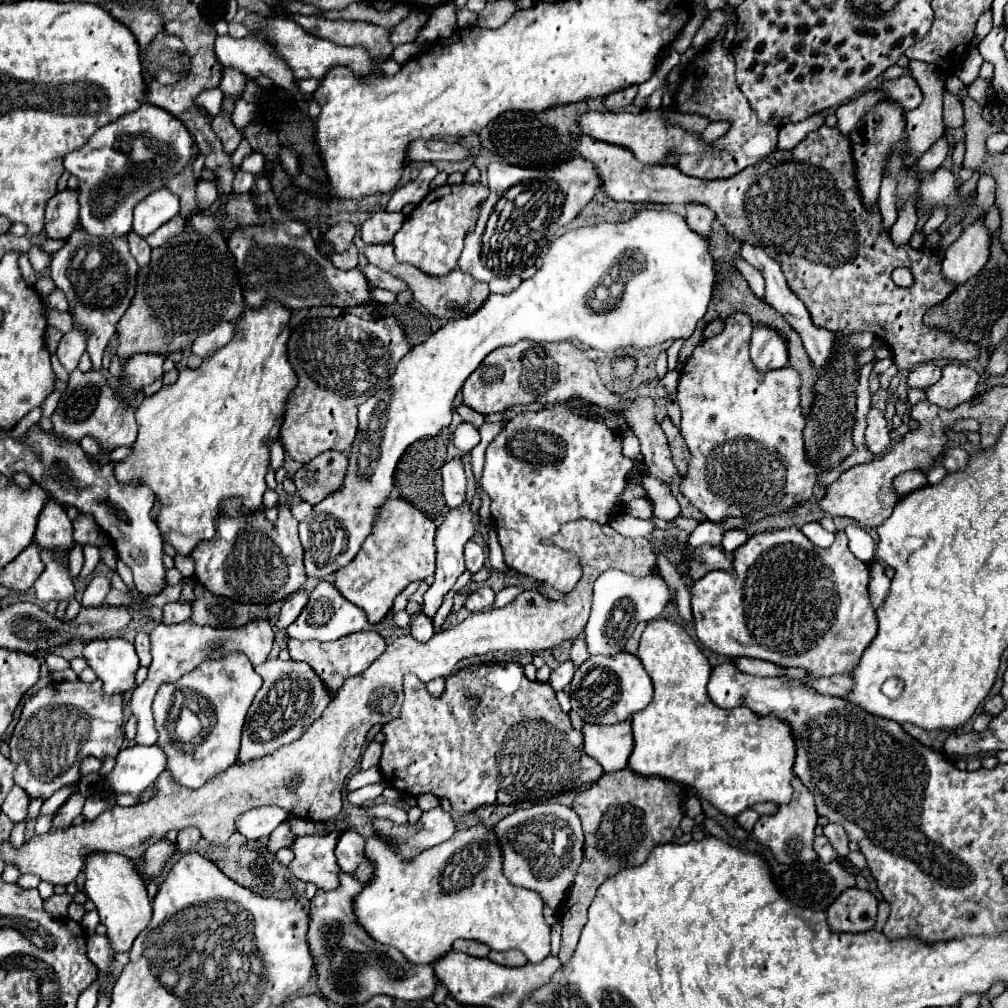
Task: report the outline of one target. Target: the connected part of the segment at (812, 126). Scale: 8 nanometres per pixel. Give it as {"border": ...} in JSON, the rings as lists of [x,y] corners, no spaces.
{"border":[[[814,116],[814,118],[806,118],[804,122],[794,122],[794,124],[786,124],[780,128],[778,132],[778,150],[792,150],[796,148],[808,132],[818,130],[824,124],[824,116]]]}

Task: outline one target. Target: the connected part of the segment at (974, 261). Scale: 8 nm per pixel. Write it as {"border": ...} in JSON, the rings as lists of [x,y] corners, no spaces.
{"border":[[[982,220],[964,228],[962,236],[946,250],[942,260],[942,278],[956,290],[966,284],[988,260],[988,232]]]}

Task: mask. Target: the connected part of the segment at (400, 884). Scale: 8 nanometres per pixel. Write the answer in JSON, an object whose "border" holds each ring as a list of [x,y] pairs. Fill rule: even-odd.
{"border":[[[476,824],[458,830],[450,840],[418,852],[414,860],[402,860],[398,850],[392,848],[384,836],[372,834],[366,838],[364,854],[372,862],[374,874],[352,900],[356,922],[372,940],[400,950],[408,962],[430,964],[436,956],[444,956],[458,938],[478,940],[498,952],[520,950],[526,954],[528,962],[534,964],[550,954],[550,926],[542,916],[544,902],[538,892],[516,886],[506,878],[502,872],[502,850],[492,828]]]}

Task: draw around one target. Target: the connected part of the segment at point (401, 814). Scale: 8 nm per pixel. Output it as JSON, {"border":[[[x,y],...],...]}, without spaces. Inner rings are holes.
{"border":[[[388,802],[368,806],[368,808],[366,808],[366,814],[368,814],[370,820],[382,818],[382,820],[390,820],[390,822],[394,822],[394,824],[406,824],[406,820],[408,820],[408,818],[406,818],[406,810],[402,810],[402,808],[394,806],[394,804],[388,804]]]}

